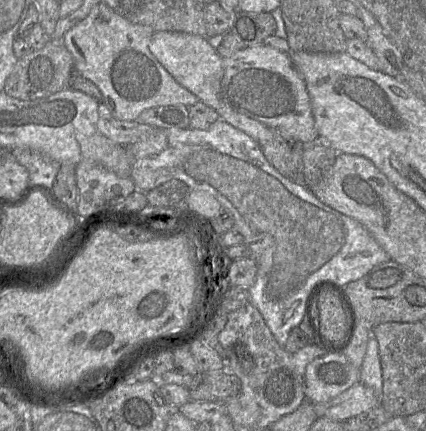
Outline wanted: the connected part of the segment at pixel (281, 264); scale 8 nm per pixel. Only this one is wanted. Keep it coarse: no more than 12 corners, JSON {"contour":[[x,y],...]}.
{"contour":[[224,120],[130,146],[233,215],[283,348],[320,285],[390,260],[360,222],[283,176]]}

